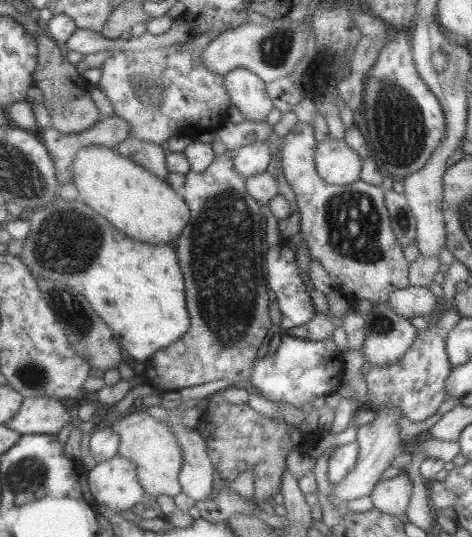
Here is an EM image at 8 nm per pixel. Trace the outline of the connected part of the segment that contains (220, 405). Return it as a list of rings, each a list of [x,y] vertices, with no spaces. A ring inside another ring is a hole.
[[[218,391],[210,397],[201,421],[194,429],[206,440],[212,463],[225,483],[236,479],[244,470],[254,470],[255,492],[248,500],[260,510],[260,503],[274,504],[274,495],[281,492],[281,477],[287,468],[286,456],[299,446],[291,440],[291,433],[298,427],[266,418],[248,403],[229,403],[222,391]]]

